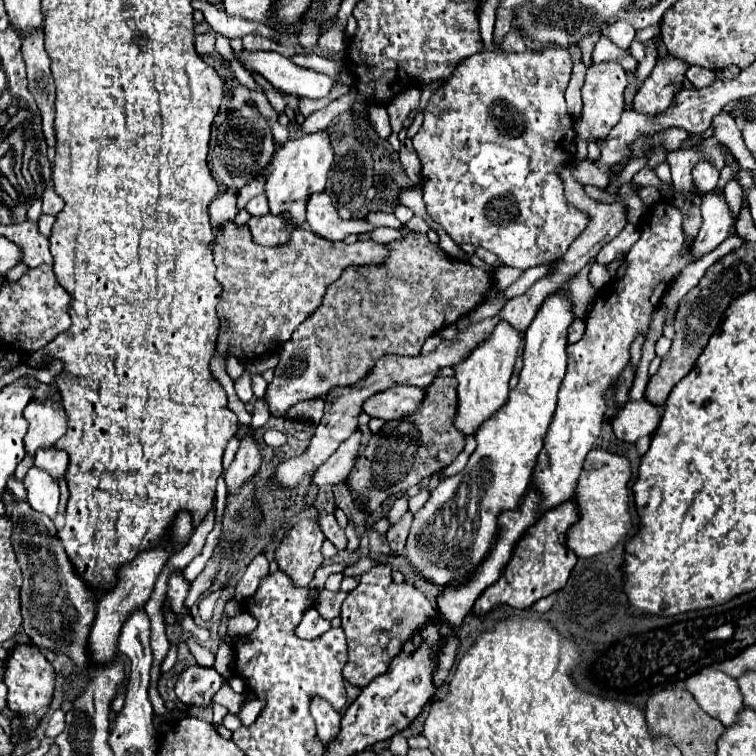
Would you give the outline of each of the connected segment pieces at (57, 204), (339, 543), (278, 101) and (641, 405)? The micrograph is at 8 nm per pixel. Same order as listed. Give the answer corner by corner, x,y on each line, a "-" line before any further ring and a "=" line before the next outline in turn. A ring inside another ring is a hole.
48,188
48,190
44,192
44,196
42,196
42,212
56,216
56,214
62,210
62,206
64,206
62,198
56,196
54,188
=
322,514
320,516
320,530
324,532
324,536
338,548
338,550
346,550
348,548
348,538
344,534
344,528
338,524
338,520
334,518
334,514
=
254,74
253,78
258,84
258,86
263,89
264,94
266,95
269,103
276,111
276,113
278,115
284,114
284,110
286,109
286,103
282,96
280,96
280,94
276,92
276,89
259,74
=
646,398
642,400
628,400
624,408
618,410
616,418
612,420
614,434
620,440
636,442
638,438
652,434
662,418
662,406
648,404

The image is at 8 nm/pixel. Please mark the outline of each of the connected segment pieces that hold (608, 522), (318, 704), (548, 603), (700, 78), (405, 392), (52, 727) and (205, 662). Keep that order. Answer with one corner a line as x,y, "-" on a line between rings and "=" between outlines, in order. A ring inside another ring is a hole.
592,450
586,456
584,470
576,488
576,502
580,504
580,522
568,530
568,546
580,556
590,558
612,550
622,538
634,530
634,522
628,510
628,482
630,460
606,450
=
314,698
312,700
310,714
316,720
320,742
328,748
334,742
334,736
338,736
338,728
340,728
342,716
326,700
322,700
322,698
=
554,592
551,595
549,595
548,597
542,598
540,599
538,602
536,602
531,609
534,612
537,612
539,614
548,611
552,605
554,604
555,600
557,599
559,595
559,592
=
690,66
688,70
686,70
686,78
692,82
692,86
708,86
708,84
712,84
714,80
716,80
716,76
714,76
714,72
712,70
706,70
706,68
702,68
702,66
=
394,386
394,388
388,388
386,392
378,392
370,396
370,400
364,402
362,410
374,418
394,420
398,416
416,412
418,404
422,404
424,394
426,394
426,388
=
56,710
56,712
52,714
52,718
50,718
48,728
46,728
46,736
56,738
62,730
64,730
64,712
62,712
62,710
=
188,638
186,640
186,644
188,644
188,648
190,648
190,652
194,654
194,658
196,658
196,662
200,664
200,666
206,666
206,668
210,668
210,666
214,666
214,654
212,652
208,652
206,648
202,648
196,639

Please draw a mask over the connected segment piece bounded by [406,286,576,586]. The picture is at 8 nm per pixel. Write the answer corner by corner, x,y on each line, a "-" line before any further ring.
568,286
554,292
552,296
548,296
542,302
536,318
532,320
532,324
524,332
524,338
526,338
524,366
520,372
518,386
514,390
510,390
508,402
486,424
482,424
482,428
478,428
478,432
476,432
478,446
472,452
466,468
462,472
458,472
456,476
440,480
440,484
432,490
428,502
414,516
414,522
412,522
412,528
408,534
408,542
406,542
406,554
408,554
408,562
412,564
412,568
418,574
422,574
426,580
432,580
438,586
446,586
454,578
466,580
466,576
470,572
474,572
474,568
484,560
490,546
494,544
494,538
498,532
496,516
506,508
514,510
518,506
520,498
524,496
524,492
528,490
538,452
542,450
544,436
548,432
548,426
550,426
554,410
556,410
558,388
562,384
562,376
566,374
566,360
568,360
566,336
568,336
568,328
574,320
576,320
574,302
572,302

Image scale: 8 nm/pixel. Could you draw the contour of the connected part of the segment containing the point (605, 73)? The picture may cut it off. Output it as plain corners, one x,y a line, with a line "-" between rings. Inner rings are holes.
602,62
602,64
592,64
586,72
586,80
582,86
582,116
574,121
574,132
578,140
586,142
596,142
618,124
620,114
624,110
624,88
626,88
626,70
618,62

